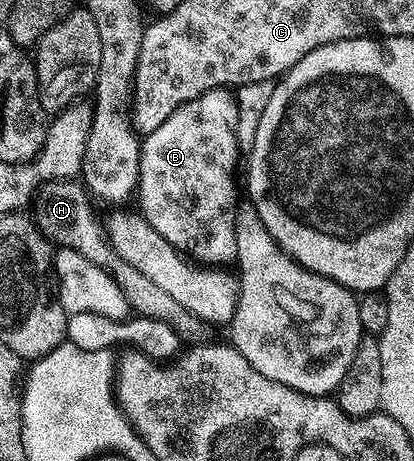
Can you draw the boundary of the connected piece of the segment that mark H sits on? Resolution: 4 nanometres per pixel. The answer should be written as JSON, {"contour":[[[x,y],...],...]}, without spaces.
{"contour":[[[58,179],[52,183],[44,183],[33,200],[35,225],[60,248],[72,249],[89,257],[94,263],[105,265],[121,285],[127,302],[135,315],[144,315],[145,317],[153,317],[157,321],[165,321],[184,342],[193,345],[203,345],[210,342],[213,335],[211,323],[191,313],[185,305],[178,303],[168,290],[161,288],[154,281],[149,281],[144,273],[139,273],[136,268],[126,264],[115,255],[114,249],[105,238],[104,224],[99,224],[99,219],[95,216],[90,201],[92,202],[89,198],[89,192],[82,182]]]}

